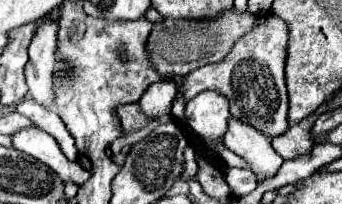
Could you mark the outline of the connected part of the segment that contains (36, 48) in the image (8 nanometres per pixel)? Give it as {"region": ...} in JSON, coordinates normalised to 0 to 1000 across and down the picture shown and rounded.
{"region":[[[129,88],[123,118],[105,127],[99,186],[82,225],[88,294],[76,314],[76,412],[82,422],[76,480],[99,480],[105,500],[117,500],[135,529],[146,529],[152,500],[158,500],[152,353],[158,353],[158,314],[164,314],[164,206],[170,206],[170,98],[164,88]]]}

